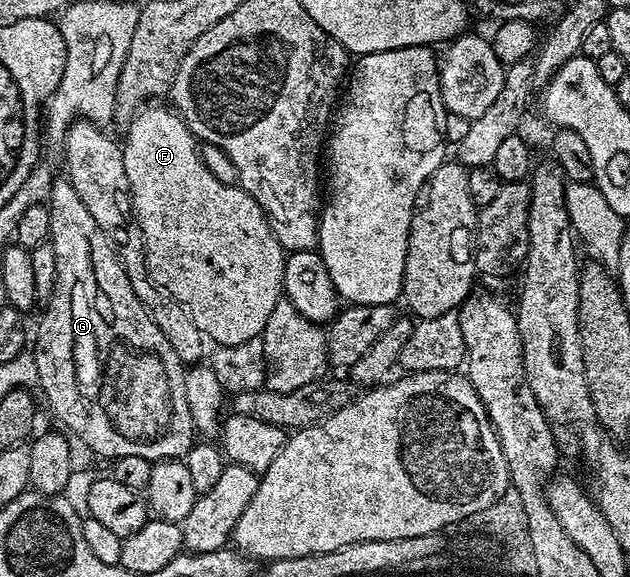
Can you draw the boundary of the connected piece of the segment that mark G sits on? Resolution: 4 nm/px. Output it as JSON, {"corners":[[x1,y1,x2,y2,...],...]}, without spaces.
{"corners":[[66,178,53,179,52,189,47,199,47,210,49,212,49,237,54,250,54,262,58,262,58,274,54,282,52,296,43,305,44,313,40,316,40,325,36,328,36,376,40,379,40,388,52,407,52,412,65,424,63,427,76,435,75,439,92,451,97,457,108,456,115,458,126,454,138,454,138,458,146,458,153,462,162,460,179,460,192,449,194,443,194,429,190,418,190,406,186,406,186,386,184,385,184,373,186,365,180,361,178,354,174,354,174,346,154,326,150,314,138,302,138,294,134,294,134,286,130,286,130,278,126,278,126,270,121,264,117,249,111,240,104,235,104,231,94,222,90,210,78,198,78,190]]}

